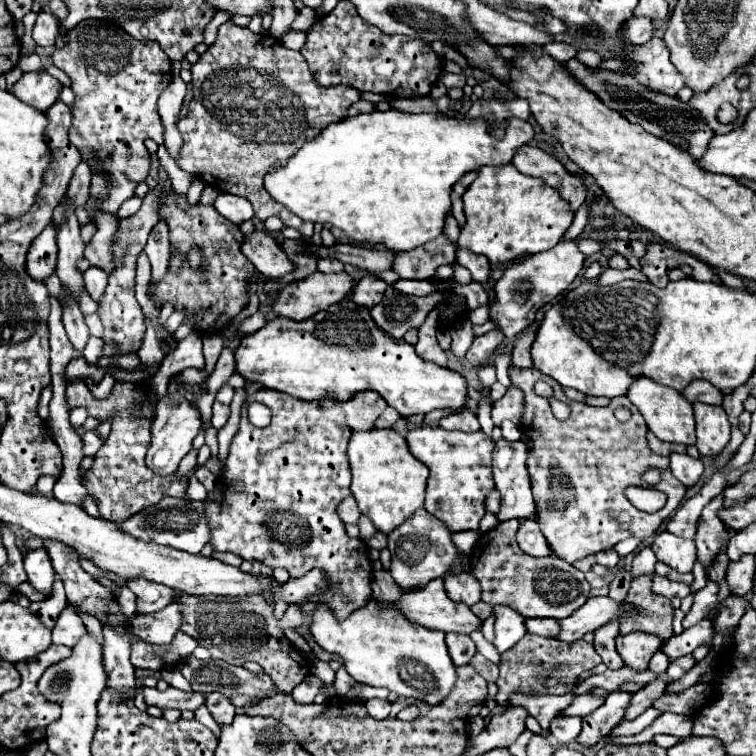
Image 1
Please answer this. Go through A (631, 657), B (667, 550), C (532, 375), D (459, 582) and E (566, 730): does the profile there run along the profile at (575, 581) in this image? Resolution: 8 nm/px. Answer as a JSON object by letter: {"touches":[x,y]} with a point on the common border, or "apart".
{"A":"apart","B":"apart","C":{"touches":[562,558]},"D":{"touches":[477,582]},"E":"apart"}

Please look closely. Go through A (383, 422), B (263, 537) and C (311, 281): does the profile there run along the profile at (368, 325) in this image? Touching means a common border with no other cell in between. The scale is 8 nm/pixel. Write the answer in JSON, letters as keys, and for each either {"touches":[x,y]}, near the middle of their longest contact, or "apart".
{"A":{"touches":[395,409]},"B":{"touches":[343,400]},"C":{"touches":[315,313]}}

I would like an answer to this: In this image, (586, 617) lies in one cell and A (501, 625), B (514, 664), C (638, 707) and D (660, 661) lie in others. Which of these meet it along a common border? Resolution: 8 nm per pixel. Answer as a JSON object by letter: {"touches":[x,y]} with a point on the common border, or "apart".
{"A":"apart","B":{"touches":[569,642]},"C":"apart","D":"apart"}

